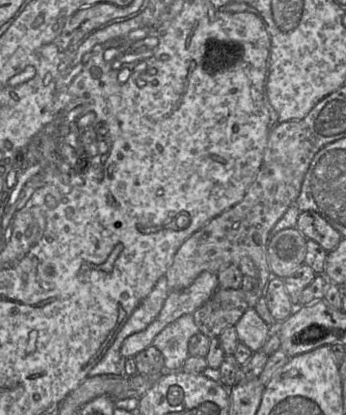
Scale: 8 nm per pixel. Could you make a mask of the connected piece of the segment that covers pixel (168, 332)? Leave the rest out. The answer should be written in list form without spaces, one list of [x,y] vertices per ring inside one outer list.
[[[185,314],[167,325],[153,340],[164,357],[164,368],[169,371],[182,370],[188,352],[189,339],[200,333],[194,322],[193,314]]]

